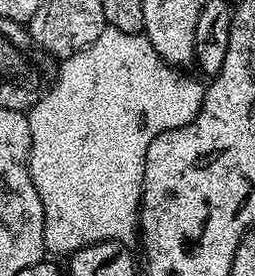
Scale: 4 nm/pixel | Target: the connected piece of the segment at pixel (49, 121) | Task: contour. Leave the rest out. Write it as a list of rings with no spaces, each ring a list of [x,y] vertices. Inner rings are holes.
[[[110,28],[101,32],[93,44],[81,48],[81,52],[71,54],[62,59],[57,66],[57,77],[51,85],[47,95],[39,101],[36,106],[31,107],[27,114],[29,120],[29,132],[31,133],[31,159],[29,168],[33,176],[33,184],[37,188],[37,196],[41,196],[41,204],[45,212],[45,247],[55,254],[70,256],[76,250],[92,246],[105,240],[115,242],[134,243],[139,228],[139,201],[143,199],[143,177],[145,176],[145,156],[149,152],[149,144],[157,140],[157,136],[166,130],[181,128],[189,124],[199,115],[199,109],[203,106],[203,95],[205,93],[204,83],[199,83],[198,77],[190,78],[189,75],[178,66],[171,66],[164,62],[163,57],[153,48],[153,44],[147,39],[147,35],[140,32],[130,34]]]

